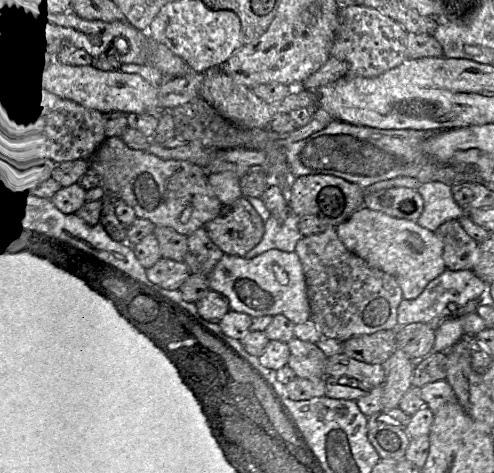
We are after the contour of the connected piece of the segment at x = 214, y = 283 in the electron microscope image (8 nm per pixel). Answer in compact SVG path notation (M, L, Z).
M268 250L251 259L223 255L208 276L210 289L222 293L229 302L229 310L245 313L251 317L284 315L294 324L310 319L310 305L306 280L298 255L293 252Z

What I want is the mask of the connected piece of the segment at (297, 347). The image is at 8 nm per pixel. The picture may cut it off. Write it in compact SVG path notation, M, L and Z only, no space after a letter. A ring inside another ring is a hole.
M291 338L288 342L290 356L287 365L297 377L313 378L325 376L326 355L315 343Z

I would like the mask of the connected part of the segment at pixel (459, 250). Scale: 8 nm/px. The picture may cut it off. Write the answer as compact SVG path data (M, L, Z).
M458 220L440 225L434 234L443 244L443 260L447 270L472 270L478 258L478 243L461 227Z

